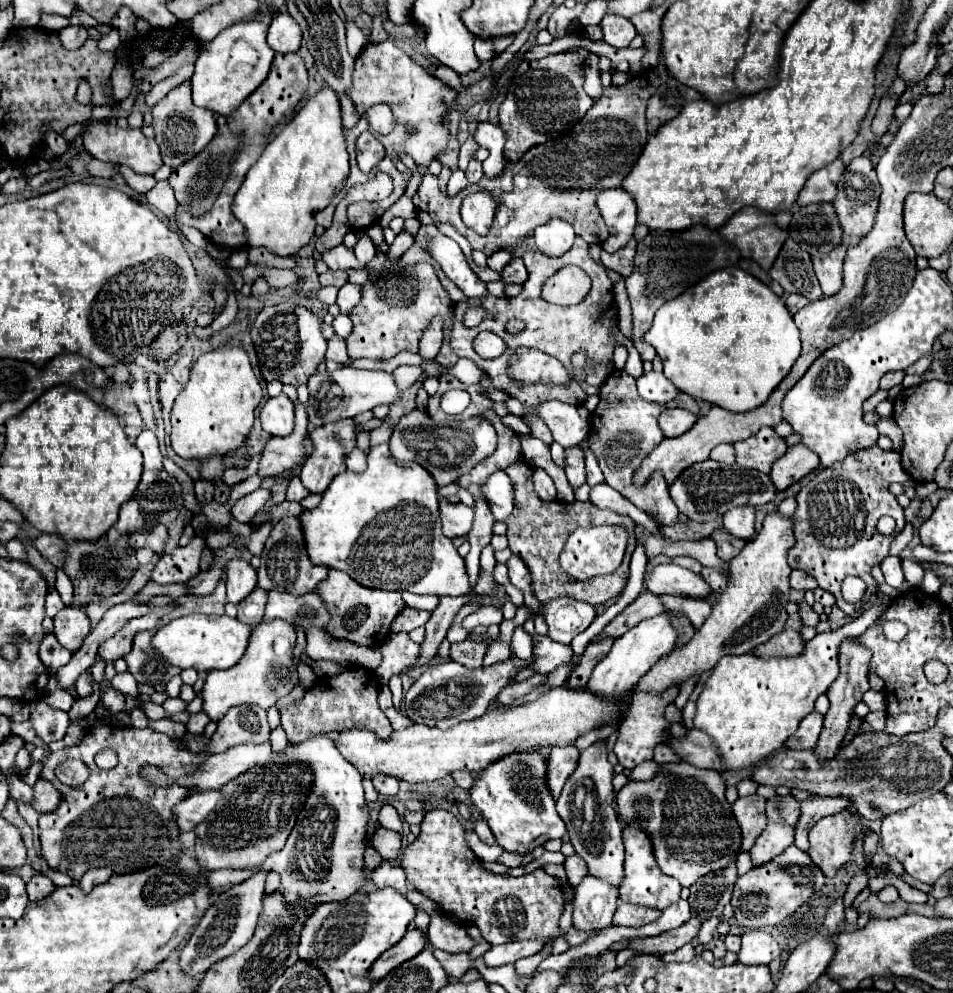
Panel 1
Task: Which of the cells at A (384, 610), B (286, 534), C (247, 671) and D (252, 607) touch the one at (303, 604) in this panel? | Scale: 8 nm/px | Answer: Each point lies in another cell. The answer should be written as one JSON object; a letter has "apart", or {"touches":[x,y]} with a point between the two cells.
{"A":{"touches":[325,607]},"B":{"touches":[291,592]},"C":{"touches":[281,619]},"D":{"touches":[265,604]}}

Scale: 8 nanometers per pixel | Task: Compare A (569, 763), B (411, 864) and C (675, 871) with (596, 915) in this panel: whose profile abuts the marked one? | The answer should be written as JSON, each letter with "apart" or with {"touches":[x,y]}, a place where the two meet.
{"A":"apart","B":{"touches":[585,930]},"C":"apart"}

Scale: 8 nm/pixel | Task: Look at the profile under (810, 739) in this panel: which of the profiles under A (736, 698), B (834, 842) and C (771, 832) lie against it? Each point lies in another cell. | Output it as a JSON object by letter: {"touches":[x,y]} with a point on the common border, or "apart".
{"A":{"touches":[797,728]},"B":"apart","C":"apart"}

